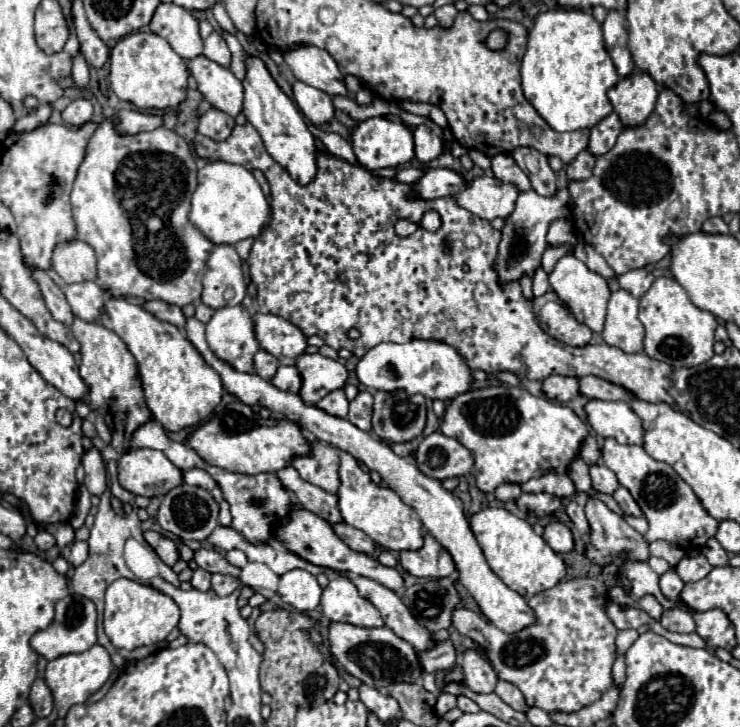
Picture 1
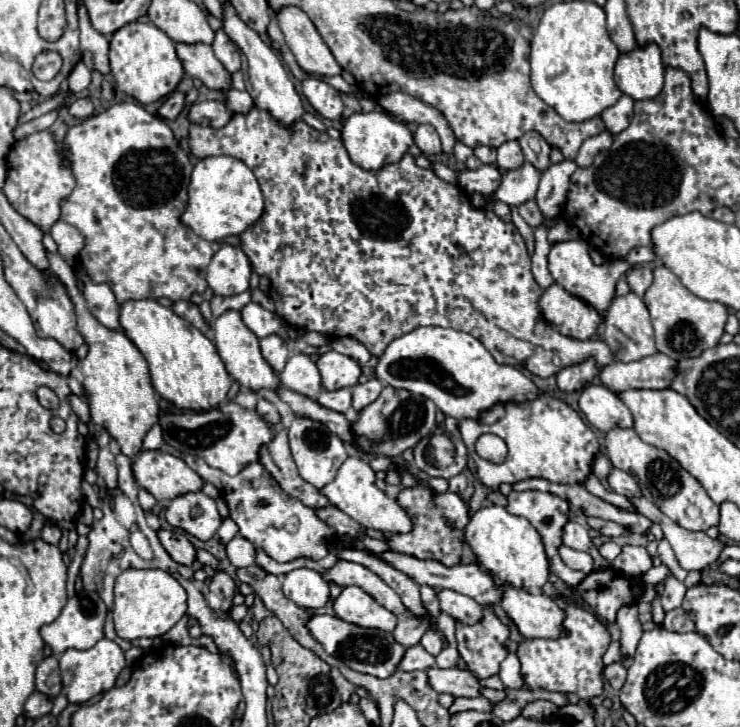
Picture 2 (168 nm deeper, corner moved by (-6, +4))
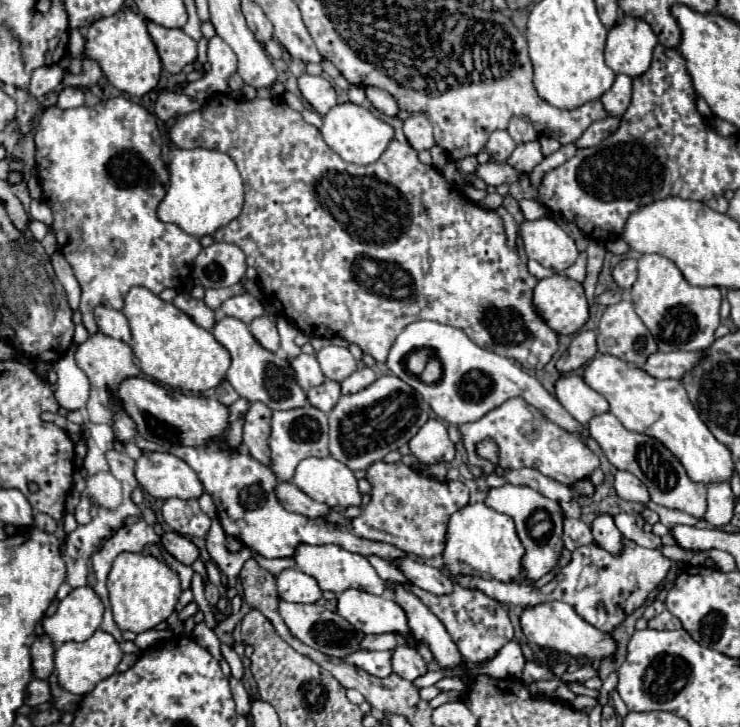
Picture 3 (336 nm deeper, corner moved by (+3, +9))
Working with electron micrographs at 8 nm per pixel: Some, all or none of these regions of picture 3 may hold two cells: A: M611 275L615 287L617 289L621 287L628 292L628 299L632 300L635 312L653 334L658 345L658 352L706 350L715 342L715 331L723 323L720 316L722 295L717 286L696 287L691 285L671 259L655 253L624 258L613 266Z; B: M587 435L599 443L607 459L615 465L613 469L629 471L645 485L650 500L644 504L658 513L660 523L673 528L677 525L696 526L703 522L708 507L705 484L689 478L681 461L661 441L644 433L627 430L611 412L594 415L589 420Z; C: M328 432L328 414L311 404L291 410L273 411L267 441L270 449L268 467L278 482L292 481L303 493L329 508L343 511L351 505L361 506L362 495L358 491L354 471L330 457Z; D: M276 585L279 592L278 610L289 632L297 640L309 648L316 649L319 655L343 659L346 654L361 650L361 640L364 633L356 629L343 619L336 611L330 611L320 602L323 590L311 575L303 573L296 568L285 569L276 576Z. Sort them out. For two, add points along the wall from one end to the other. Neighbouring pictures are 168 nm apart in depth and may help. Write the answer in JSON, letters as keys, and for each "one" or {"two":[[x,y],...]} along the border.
{"A":{"two":[[637,257],[637,275],[628,291]]},"B":{"two":[[650,501],[668,508],[687,512],[699,522]]},"C":{"two":[[329,456],[306,456],[293,469],[291,480]]},"D":{"two":[[280,599],[283,598],[291,602],[318,603]]}}

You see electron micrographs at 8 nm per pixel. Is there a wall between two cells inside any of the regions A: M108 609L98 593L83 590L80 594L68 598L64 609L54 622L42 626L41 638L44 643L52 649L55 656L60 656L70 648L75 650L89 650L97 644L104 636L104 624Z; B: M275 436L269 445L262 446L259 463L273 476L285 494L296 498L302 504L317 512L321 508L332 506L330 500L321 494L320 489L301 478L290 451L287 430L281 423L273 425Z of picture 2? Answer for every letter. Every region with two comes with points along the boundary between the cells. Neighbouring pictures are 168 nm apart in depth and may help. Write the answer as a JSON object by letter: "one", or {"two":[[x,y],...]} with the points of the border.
{"A":"one","B":"one"}

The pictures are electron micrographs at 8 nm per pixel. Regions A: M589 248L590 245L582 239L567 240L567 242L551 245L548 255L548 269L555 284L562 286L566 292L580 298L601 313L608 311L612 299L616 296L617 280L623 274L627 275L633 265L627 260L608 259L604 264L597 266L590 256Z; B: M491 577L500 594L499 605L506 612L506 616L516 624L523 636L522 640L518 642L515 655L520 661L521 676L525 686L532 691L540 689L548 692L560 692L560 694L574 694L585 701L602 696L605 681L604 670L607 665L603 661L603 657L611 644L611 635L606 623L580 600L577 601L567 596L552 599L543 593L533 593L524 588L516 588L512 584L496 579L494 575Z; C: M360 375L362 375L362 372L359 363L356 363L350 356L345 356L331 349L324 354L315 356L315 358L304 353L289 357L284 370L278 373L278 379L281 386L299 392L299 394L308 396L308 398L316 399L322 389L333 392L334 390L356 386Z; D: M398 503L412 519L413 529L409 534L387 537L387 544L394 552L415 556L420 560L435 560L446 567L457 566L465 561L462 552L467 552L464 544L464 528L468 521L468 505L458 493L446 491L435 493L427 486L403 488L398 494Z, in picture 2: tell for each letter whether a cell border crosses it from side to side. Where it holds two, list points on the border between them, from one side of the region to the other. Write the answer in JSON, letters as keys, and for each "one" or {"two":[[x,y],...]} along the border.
{"A":"one","B":{"two":[[554,599],[562,611],[561,629],[564,633],[555,638],[523,638]]},"C":{"two":[[314,358],[319,373],[322,388]]},"D":"one"}

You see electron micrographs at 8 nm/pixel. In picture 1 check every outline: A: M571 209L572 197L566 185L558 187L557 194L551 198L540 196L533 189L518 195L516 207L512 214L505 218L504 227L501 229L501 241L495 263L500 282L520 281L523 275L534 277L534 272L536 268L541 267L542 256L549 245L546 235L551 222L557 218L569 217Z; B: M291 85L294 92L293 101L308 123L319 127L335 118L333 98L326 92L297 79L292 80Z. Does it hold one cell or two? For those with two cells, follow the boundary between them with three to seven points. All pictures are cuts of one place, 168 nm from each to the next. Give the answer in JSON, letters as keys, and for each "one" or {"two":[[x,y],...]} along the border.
{"A":"one","B":"one"}

